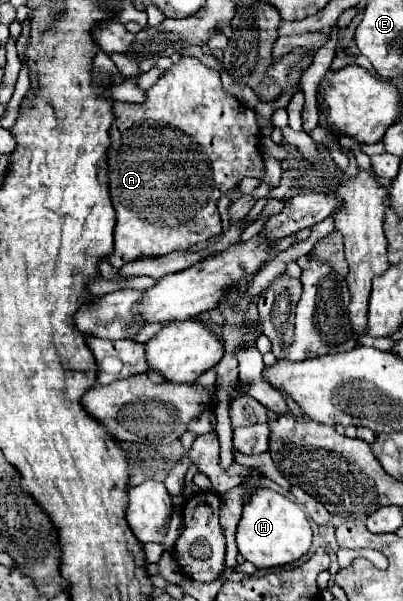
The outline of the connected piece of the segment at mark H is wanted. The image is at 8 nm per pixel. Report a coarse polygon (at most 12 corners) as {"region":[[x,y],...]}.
{"region":[[257,488],[237,524],[239,554],[257,568],[311,548],[303,508]]}

